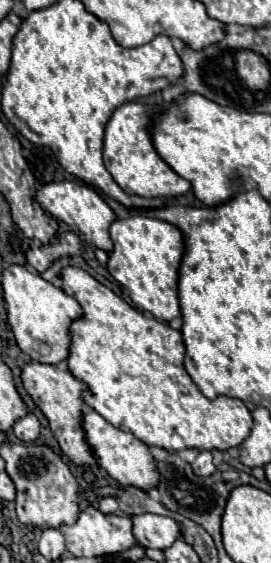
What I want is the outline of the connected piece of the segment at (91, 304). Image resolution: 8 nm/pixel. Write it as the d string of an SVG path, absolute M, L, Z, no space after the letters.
M64 267L60 279L62 279L62 291L74 297L82 307L82 315L76 317L70 325L68 369L78 381L86 383L82 399L88 407L98 411L116 429L132 433L146 445L156 445L170 451L180 451L186 447L224 451L238 447L248 437L252 429L252 415L246 409L246 405L234 397L208 399L188 377L182 363L184 345L180 331L174 331L168 323L162 323L154 317L144 317L114 291L98 283L84 269Z

